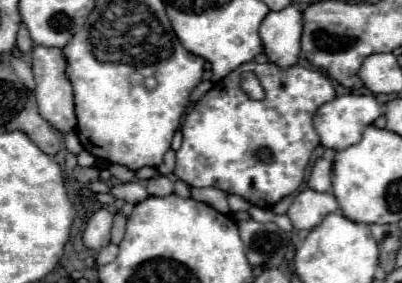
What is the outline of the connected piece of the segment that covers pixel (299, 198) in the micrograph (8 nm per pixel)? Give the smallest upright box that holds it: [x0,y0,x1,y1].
[288,189,338,229]

